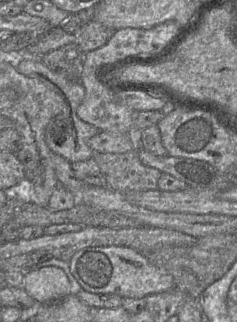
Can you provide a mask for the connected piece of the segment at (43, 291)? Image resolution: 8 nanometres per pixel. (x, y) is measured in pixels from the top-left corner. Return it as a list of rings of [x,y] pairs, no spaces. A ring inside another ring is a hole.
[[[44,267],[25,272],[24,290],[42,305],[56,302],[70,294],[70,282],[57,267]]]

